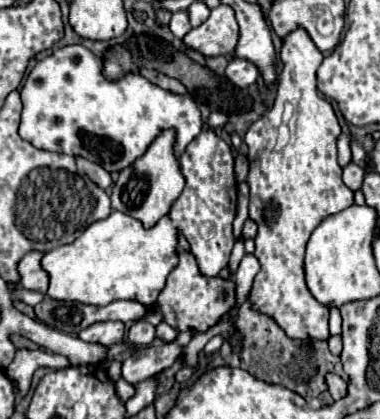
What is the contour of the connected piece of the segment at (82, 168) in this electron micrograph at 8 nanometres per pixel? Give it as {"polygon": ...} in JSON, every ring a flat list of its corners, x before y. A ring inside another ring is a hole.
{"polygon":[[77,158,77,168,79,168,79,172,87,174,97,186,101,186,101,188,111,186,111,176,103,166,99,166,99,164,91,162,91,160,85,160,85,158]]}

